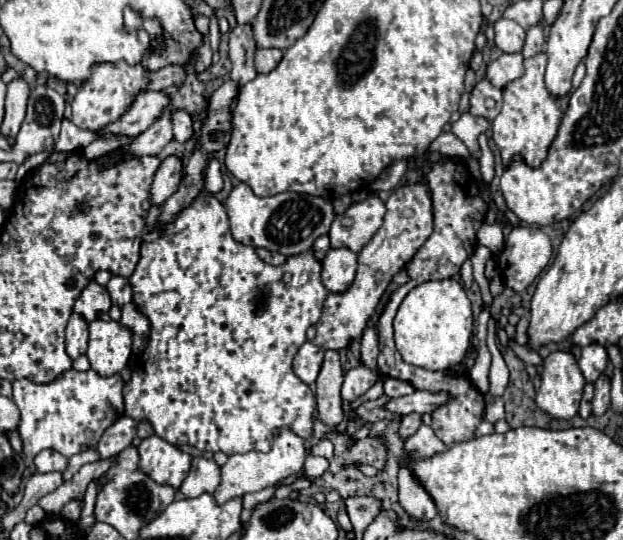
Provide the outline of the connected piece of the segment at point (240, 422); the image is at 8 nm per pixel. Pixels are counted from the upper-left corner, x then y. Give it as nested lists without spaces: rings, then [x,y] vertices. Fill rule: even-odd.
[[[201,194],[187,210],[183,210],[177,216],[177,220],[173,224],[163,226],[163,234],[153,230],[153,232],[143,236],[141,260],[139,260],[133,276],[129,278],[129,282],[133,288],[133,302],[151,322],[151,336],[149,336],[149,344],[141,356],[141,364],[133,370],[131,380],[123,388],[125,416],[131,416],[133,420],[151,422],[151,426],[155,428],[155,434],[159,438],[167,440],[169,444],[175,444],[175,446],[189,444],[189,446],[199,448],[201,452],[211,452],[211,454],[225,452],[227,456],[245,454],[249,450],[267,452],[271,448],[271,442],[273,442],[273,432],[281,426],[289,426],[295,434],[299,434],[305,440],[311,438],[315,396],[313,396],[311,388],[295,376],[293,358],[295,358],[299,346],[307,340],[305,338],[307,328],[317,324],[317,320],[321,316],[323,302],[329,294],[329,290],[321,282],[321,262],[315,258],[313,248],[307,250],[307,254],[297,254],[297,256],[287,258],[287,262],[281,266],[271,266],[271,264],[263,262],[251,246],[245,246],[245,244],[235,242],[231,238],[231,228],[229,228],[229,220],[227,220],[227,212],[225,212],[223,204],[217,198],[213,198],[213,194]]]

